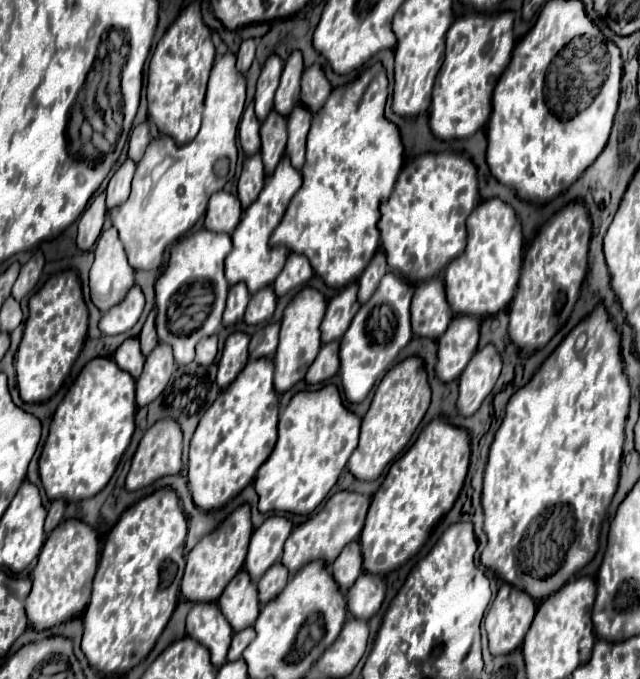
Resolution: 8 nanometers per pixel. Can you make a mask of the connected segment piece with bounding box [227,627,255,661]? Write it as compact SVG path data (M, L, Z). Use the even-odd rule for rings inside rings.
M247 627L243 631L237 631L233 641L231 641L231 649L229 649L229 655L227 655L227 661L237 661L243 653L243 649L255 639L255 631L253 627Z

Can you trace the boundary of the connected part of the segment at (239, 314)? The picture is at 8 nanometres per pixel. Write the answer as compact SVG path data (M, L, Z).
M243 283L233 285L229 289L229 295L227 295L227 307L225 307L225 313L223 313L223 325L227 327L227 325L233 325L239 319L243 319L247 303L249 303L247 285L243 285Z

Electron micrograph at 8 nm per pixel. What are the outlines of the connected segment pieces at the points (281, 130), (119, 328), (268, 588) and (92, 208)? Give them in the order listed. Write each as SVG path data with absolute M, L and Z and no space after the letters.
M273 109L261 123L261 155L265 173L273 173L275 165L285 155L283 153L285 143L287 143L287 119Z
M133 285L127 297L119 305L113 305L111 309L107 309L107 313L101 313L101 319L99 319L101 333L117 335L117 333L129 331L141 317L143 305L145 305L145 295L139 285Z
M279 563L271 565L271 569L267 569L267 573L257 583L259 601L265 605L273 597L277 597L281 593L281 589L287 585L287 579L289 579L289 573L287 573L287 569L283 569L283 565L279 565Z
M97 191L79 219L79 233L77 233L77 247L79 249L87 251L93 247L93 243L97 241L101 227L105 223L105 215L107 215L105 193Z

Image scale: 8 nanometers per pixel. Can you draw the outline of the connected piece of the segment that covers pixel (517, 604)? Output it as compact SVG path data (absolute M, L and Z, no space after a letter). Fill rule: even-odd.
M503 583L483 621L489 637L489 651L493 655L505 655L523 643L523 637L535 617L537 605L513 585Z

